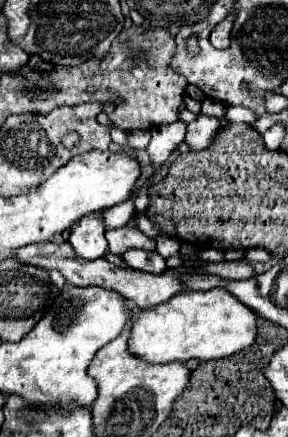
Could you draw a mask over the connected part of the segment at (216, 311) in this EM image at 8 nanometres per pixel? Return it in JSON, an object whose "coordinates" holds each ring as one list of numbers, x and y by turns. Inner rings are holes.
{"coordinates":[[212,288,206,292,196,292,196,290,184,290,178,294,178,298,172,298,170,302,164,302,162,306,154,306,150,310,144,310,140,316,132,318,132,338,128,342,130,352,150,360,154,364,164,364,164,362,186,362,192,358,198,360,218,360,232,356,236,352,242,352,246,348,252,348,258,336,258,316,254,310,250,310,246,304,242,304,234,294,222,288]]}

